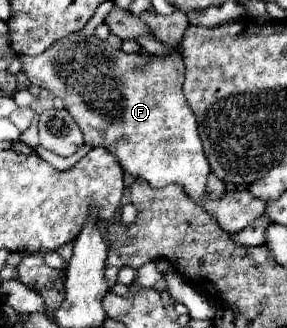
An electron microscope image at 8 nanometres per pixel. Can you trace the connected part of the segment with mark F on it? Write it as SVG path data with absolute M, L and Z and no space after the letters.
M75 31L55 41L47 51L35 57L17 55L17 59L21 61L21 71L29 77L33 85L49 91L53 97L63 99L63 103L67 105L65 109L73 115L75 123L81 127L85 143L89 147L115 149L111 151L113 157L117 159L121 169L129 173L133 179L145 179L153 189L161 189L171 183L181 185L185 193L193 201L197 201L227 233L239 233L265 212L265 203L261 199L257 201L253 195L245 191L225 193L219 199L207 197L205 187L211 171L209 171L209 161L201 147L195 115L181 91L181 85L185 81L185 67L179 53L177 55L171 53L167 57L155 57L155 55L143 55L143 53L129 55L121 49L111 47L109 41L103 41L97 35Z

